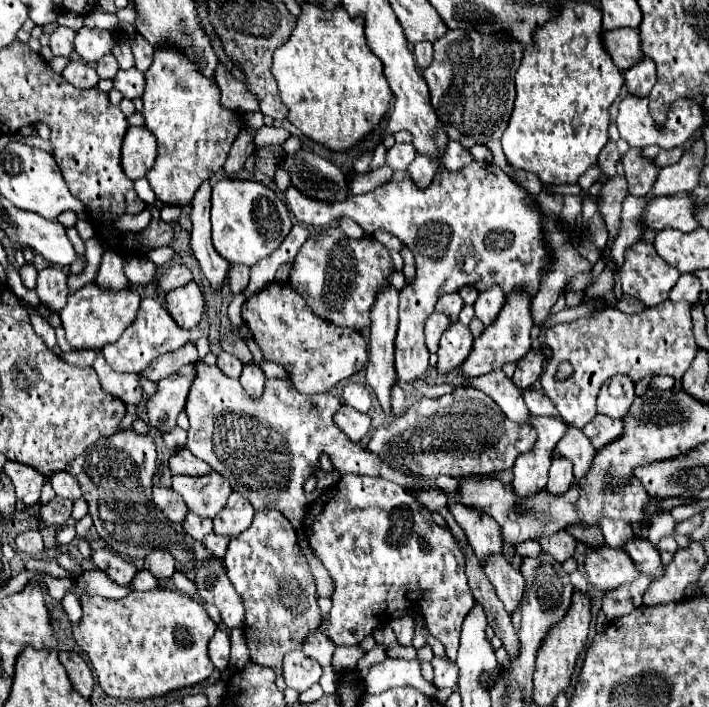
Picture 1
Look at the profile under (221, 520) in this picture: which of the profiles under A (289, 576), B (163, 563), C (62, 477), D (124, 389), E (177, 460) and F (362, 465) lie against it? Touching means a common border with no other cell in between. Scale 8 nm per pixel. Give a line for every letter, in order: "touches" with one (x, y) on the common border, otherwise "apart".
A: touches (247, 526)
B: apart
C: apart
D: apart
E: apart
F: touches (246, 498)

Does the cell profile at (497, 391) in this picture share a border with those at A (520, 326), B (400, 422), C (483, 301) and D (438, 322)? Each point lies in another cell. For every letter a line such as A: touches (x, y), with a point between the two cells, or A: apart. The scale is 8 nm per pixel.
A: touches (487, 372)
B: touches (498, 405)
C: apart
D: apart

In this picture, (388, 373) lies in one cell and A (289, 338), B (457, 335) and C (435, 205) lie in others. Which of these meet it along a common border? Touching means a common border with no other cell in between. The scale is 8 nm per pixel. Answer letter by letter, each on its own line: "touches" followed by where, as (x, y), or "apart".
A: touches (368, 358)
B: apart
C: touches (394, 338)

